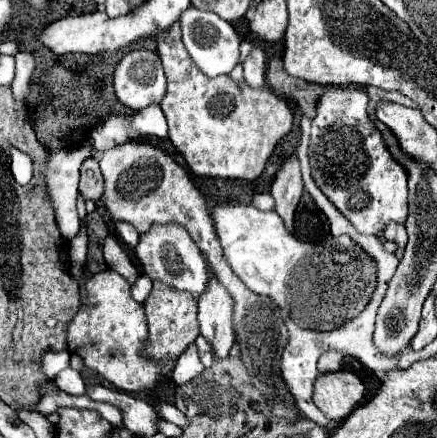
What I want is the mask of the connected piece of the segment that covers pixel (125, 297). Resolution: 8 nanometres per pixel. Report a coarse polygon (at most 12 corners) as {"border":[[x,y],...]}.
{"border":[[107,269],[85,283],[67,325],[79,355],[121,391],[167,379],[141,357],[143,305]]}

